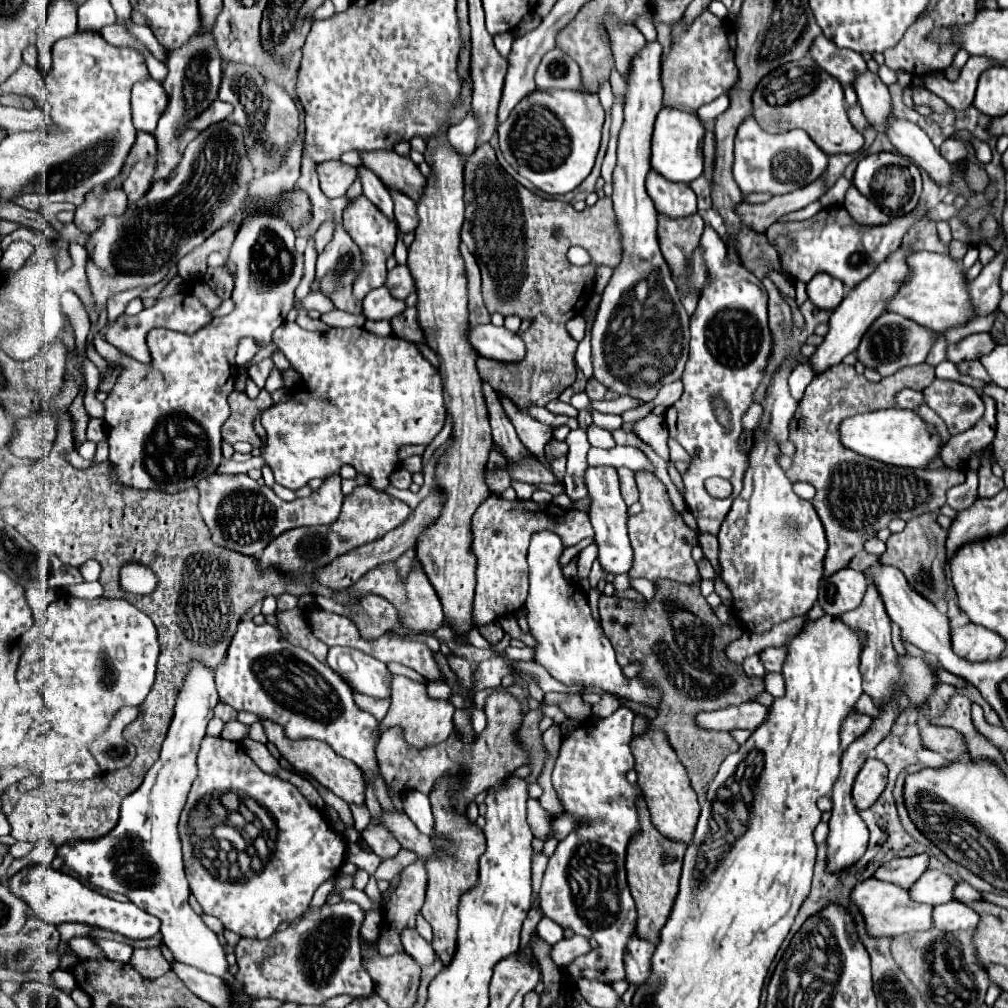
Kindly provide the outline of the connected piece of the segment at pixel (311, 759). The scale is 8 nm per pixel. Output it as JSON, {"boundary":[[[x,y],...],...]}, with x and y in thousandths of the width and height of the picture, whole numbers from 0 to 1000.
{"boundary":[[[259,713],[261,721],[263,721],[263,727],[265,727],[265,733],[273,737],[273,741],[277,743],[277,747],[297,765],[297,767],[307,767],[311,769],[318,779],[322,779],[324,783],[328,783],[334,791],[342,793],[344,797],[362,797],[362,775],[360,775],[360,765],[350,759],[350,755],[334,749],[324,737],[320,735],[313,735],[313,733],[287,733],[283,729],[283,723],[269,715],[269,713]]]}

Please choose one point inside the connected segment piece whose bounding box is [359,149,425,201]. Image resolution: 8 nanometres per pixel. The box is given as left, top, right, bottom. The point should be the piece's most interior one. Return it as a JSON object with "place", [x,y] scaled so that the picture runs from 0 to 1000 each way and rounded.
{"place":[391,168]}

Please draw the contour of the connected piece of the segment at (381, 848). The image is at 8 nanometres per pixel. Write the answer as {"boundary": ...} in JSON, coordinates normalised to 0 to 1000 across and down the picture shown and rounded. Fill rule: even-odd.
{"boundary":[[[366,816],[360,822],[360,832],[370,840],[370,846],[374,846],[378,852],[392,850],[398,842],[398,838],[394,838],[394,832],[380,818]]]}

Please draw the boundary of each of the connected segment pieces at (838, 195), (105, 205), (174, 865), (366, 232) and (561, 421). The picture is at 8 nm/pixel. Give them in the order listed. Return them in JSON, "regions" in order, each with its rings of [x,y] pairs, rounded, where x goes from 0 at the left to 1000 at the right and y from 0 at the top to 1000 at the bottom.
{"regions":[[[[832,176],[830,182],[813,197],[818,205],[824,205],[824,203],[836,203],[836,195],[838,195],[838,189],[842,188],[842,180],[838,176]]],[[[98,184],[92,189],[88,189],[84,193],[82,203],[76,205],[74,223],[80,229],[90,231],[92,227],[96,227],[96,223],[100,223],[100,215],[104,215],[104,211],[122,211],[124,203],[126,203],[126,193],[120,186],[106,188]]],[[[189,656],[182,674],[182,682],[174,695],[174,707],[166,733],[162,735],[160,751],[146,765],[138,783],[128,787],[120,797],[116,818],[96,832],[64,834],[57,842],[57,850],[76,864],[84,874],[102,884],[122,886],[142,904],[160,912],[162,936],[172,943],[178,955],[191,957],[203,965],[221,969],[229,979],[235,979],[231,967],[225,965],[225,953],[217,930],[199,914],[199,910],[186,896],[188,876],[182,864],[180,834],[176,826],[178,807],[184,799],[186,787],[195,771],[195,745],[203,731],[211,701],[217,689],[213,682],[213,666],[199,656]]],[[[356,193],[354,197],[346,199],[342,209],[340,209],[340,227],[356,243],[356,247],[362,255],[362,267],[358,269],[358,275],[354,275],[354,279],[350,281],[350,295],[354,299],[360,299],[362,293],[366,289],[378,285],[382,275],[384,275],[382,259],[390,251],[390,245],[392,245],[392,239],[394,239],[394,221],[382,217],[382,213],[370,201],[366,201],[362,193]]],[[[525,404],[516,407],[518,410],[524,411],[536,419],[551,425],[558,422],[563,422],[566,426],[572,426],[572,416],[563,412],[554,412],[547,410],[542,404]]]]}

